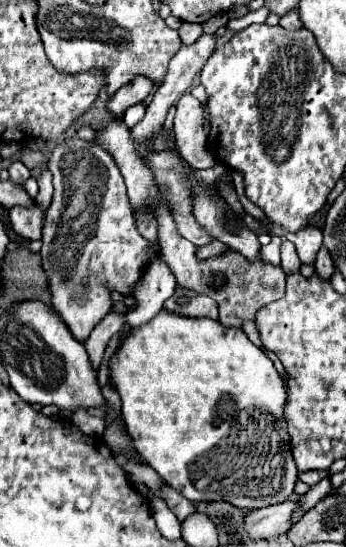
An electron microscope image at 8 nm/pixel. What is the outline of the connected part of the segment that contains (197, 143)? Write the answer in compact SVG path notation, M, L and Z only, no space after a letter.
M185 93L177 103L175 113L175 149L193 169L207 169L215 157L207 149L207 135L203 131L203 107L199 99Z

